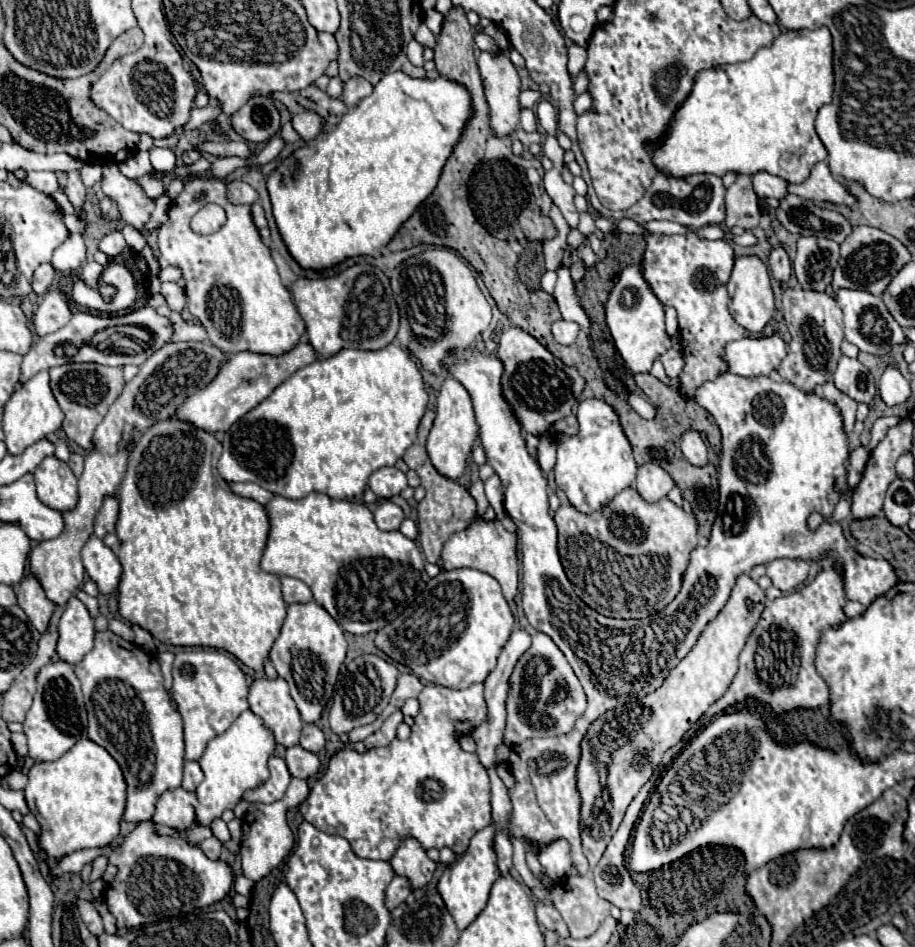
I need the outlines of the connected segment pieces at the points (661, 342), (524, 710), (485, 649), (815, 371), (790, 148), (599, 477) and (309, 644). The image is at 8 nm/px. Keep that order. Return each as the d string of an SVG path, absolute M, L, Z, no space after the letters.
M626 266L612 288L606 304L606 326L614 338L614 346L620 352L626 366L634 372L650 372L652 362L660 358L670 348L670 338L664 328L664 308L660 300L650 292L648 284L642 280L640 266Z
M538 632L532 646L520 656L510 676L510 690L506 698L506 727L504 744L514 746L534 736L560 736L570 732L576 718L586 710L586 694L570 664L550 636Z
M472 568L442 570L436 578L428 580L424 604L412 614L400 614L398 620L376 632L376 646L390 656L394 662L408 666L416 676L446 686L446 688L468 688L472 682L484 682L490 668L494 668L504 644L508 642L514 626L514 616L508 602L502 596L500 584L486 572Z
M788 288L784 292L782 308L792 340L788 344L790 346L788 356L780 362L776 372L796 388L812 394L816 386L822 386L832 378L834 368L842 356L840 350L840 344L844 340L842 310L838 308L836 300L830 298L826 292L806 292L800 288Z
M818 28L818 30L788 30L788 32L782 32L772 42L772 46L760 48L746 62L736 62L736 64L728 64L728 66L700 70L694 76L694 84L690 88L690 94L676 108L676 112L674 112L674 116L672 116L664 136L660 138L660 142L646 142L646 152L650 154L650 160L656 166L656 170L666 174L666 176L670 176L670 178L686 178L686 176L692 176L692 174L714 174L714 176L722 178L726 172L746 174L746 176L754 176L756 172L768 172L768 174L784 178L790 184L800 184L800 182L804 182L810 176L810 170L812 170L812 166L816 162L822 162L822 160L828 158L826 148L818 140L818 134L814 130L814 118L816 118L818 108L832 100L832 92L834 92L834 72L832 72L832 36L830 36L830 32L826 28Z
M582 400L576 412L580 430L576 436L566 438L564 442L558 444L558 458L556 458L556 466L554 466L554 480L558 490L562 490L568 498L568 502L582 514L592 514L596 510L600 510L608 500L612 500L618 492L626 490L628 486L632 486L634 478L636 478L636 462L632 456L632 448L630 442L626 440L622 426L618 424L618 414L604 402L604 400Z
M314 602L292 604L282 626L278 640L270 650L270 660L280 678L290 686L290 696L294 698L302 720L314 724L320 720L324 706L334 696L334 684L340 674L340 666L346 658L346 638L336 620Z

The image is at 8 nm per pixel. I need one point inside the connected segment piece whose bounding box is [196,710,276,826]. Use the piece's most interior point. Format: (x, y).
(236, 761)

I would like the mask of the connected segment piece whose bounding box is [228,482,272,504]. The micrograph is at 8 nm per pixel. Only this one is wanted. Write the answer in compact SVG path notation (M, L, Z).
M230 482L230 484L228 484L228 488L230 488L230 492L238 494L238 496L242 496L242 498L256 500L256 502L260 502L260 504L266 504L266 500L270 500L270 498L272 498L272 492L264 490L264 488L262 488L262 486L258 486L258 484L252 484L252 482L244 482L244 484Z

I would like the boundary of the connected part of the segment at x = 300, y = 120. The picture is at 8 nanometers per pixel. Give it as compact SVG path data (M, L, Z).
M314 112L294 114L292 116L292 126L300 134L302 140L310 142L310 140L314 140L320 134L320 130L322 130L322 118L314 116Z

